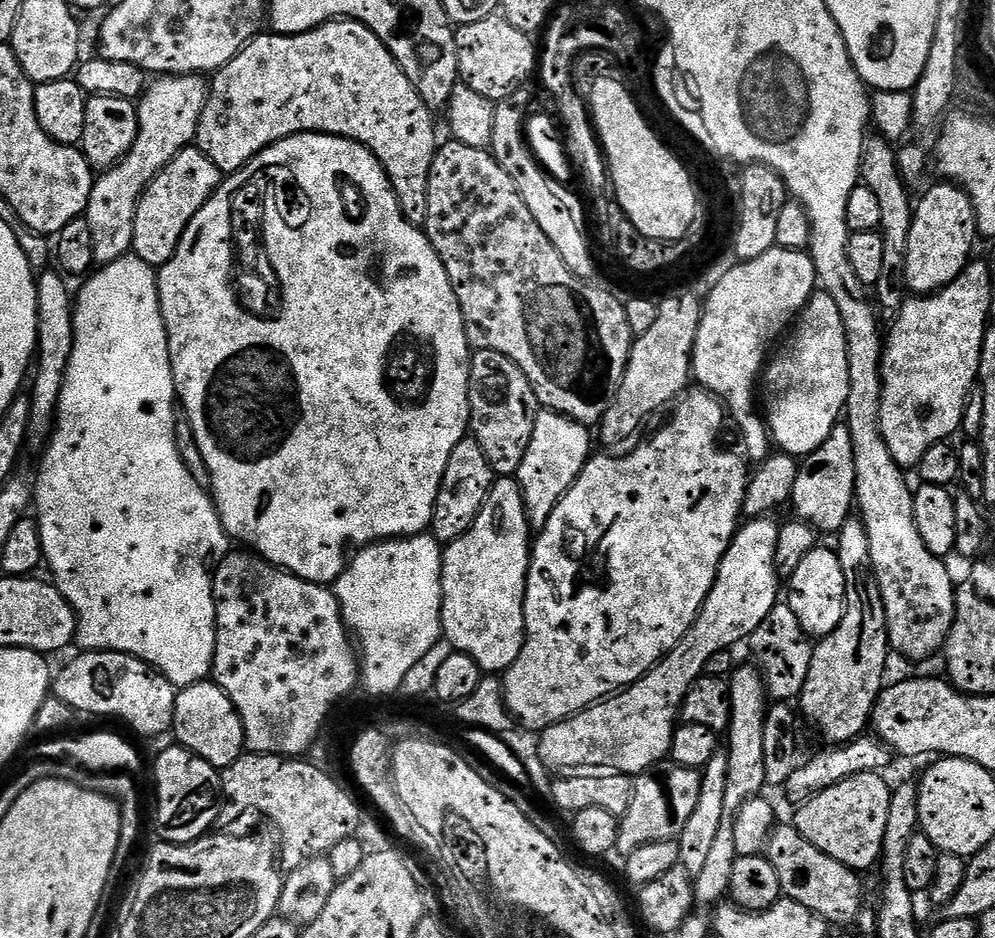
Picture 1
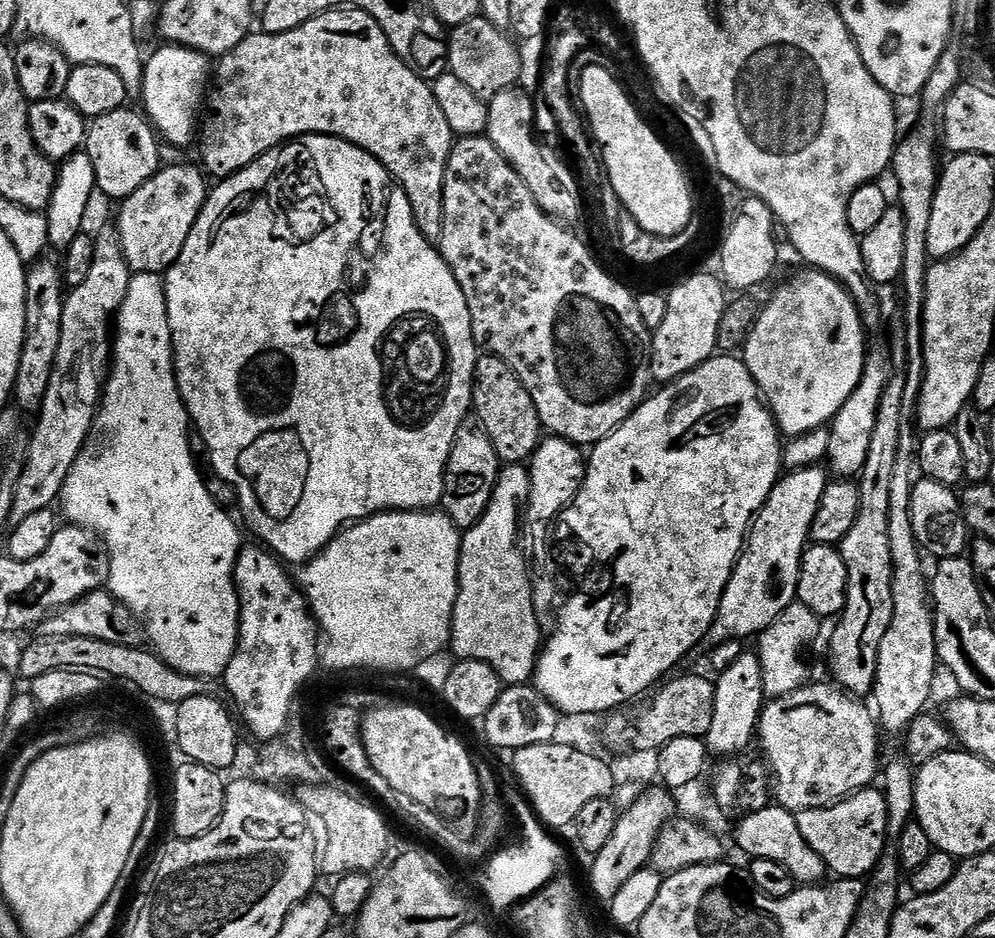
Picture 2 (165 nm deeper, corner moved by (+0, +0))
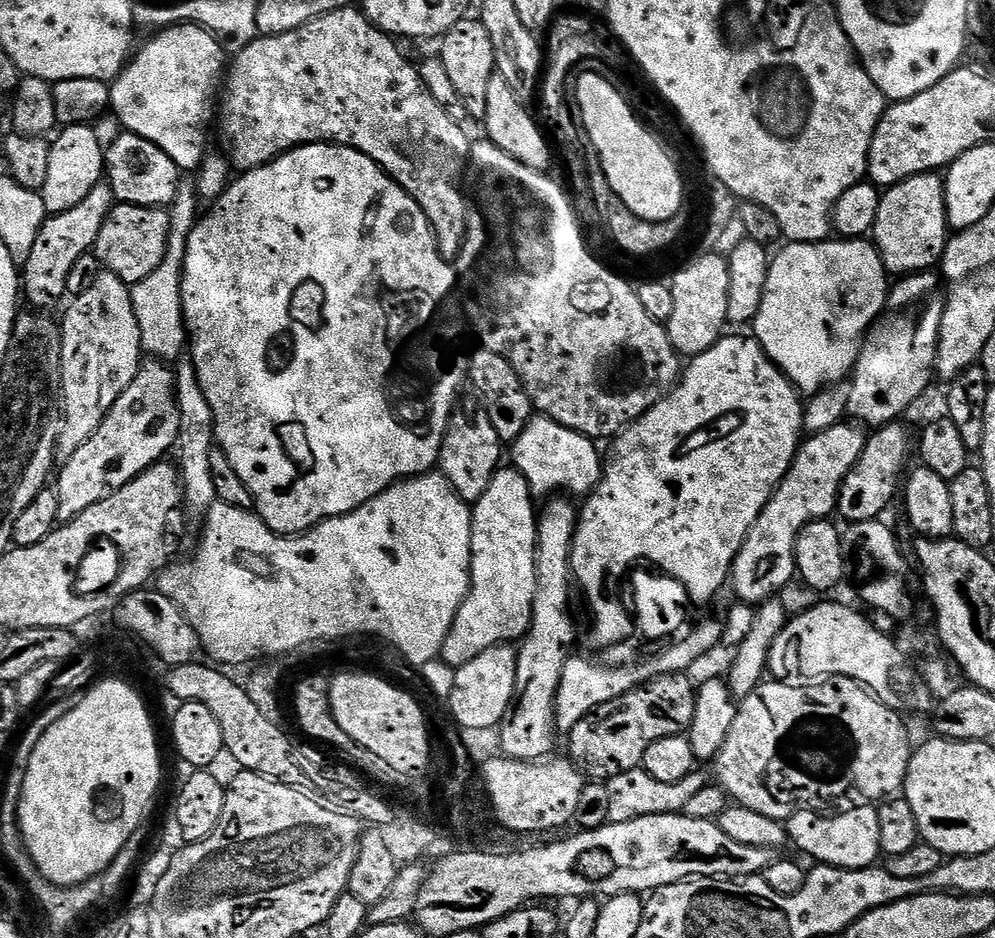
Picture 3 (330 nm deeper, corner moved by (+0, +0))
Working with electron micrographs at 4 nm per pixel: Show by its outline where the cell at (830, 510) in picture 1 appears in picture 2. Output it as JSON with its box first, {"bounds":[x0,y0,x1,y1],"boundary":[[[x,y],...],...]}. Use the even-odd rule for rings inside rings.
{"bounds":[827,348,890,478],"boundary":[[[876,348],[867,353],[864,361],[864,373],[850,398],[838,410],[836,419],[831,421],[832,441],[828,451],[827,463],[832,463],[831,471],[840,478],[855,477],[864,468],[866,450],[870,450],[870,434],[874,434],[874,422],[878,418],[878,406],[882,402],[882,394],[888,385],[890,375],[890,356],[887,351]]]}

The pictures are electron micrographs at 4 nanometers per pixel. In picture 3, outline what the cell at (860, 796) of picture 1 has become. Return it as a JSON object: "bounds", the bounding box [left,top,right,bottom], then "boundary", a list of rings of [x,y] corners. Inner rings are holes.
{"bounds":[786,806,881,868],"boundary":[[[852,806],[849,812],[837,816],[802,810],[786,821],[791,847],[805,852],[817,865],[829,864],[835,868],[871,868],[881,859],[878,842],[878,814],[872,806]]]}

